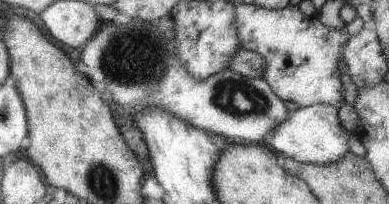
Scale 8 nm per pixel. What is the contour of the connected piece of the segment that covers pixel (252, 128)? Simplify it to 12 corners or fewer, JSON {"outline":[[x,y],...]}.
{"outline":[[149,20],[105,23],[82,50],[120,105],[266,142],[290,117],[265,78],[190,75]]}

